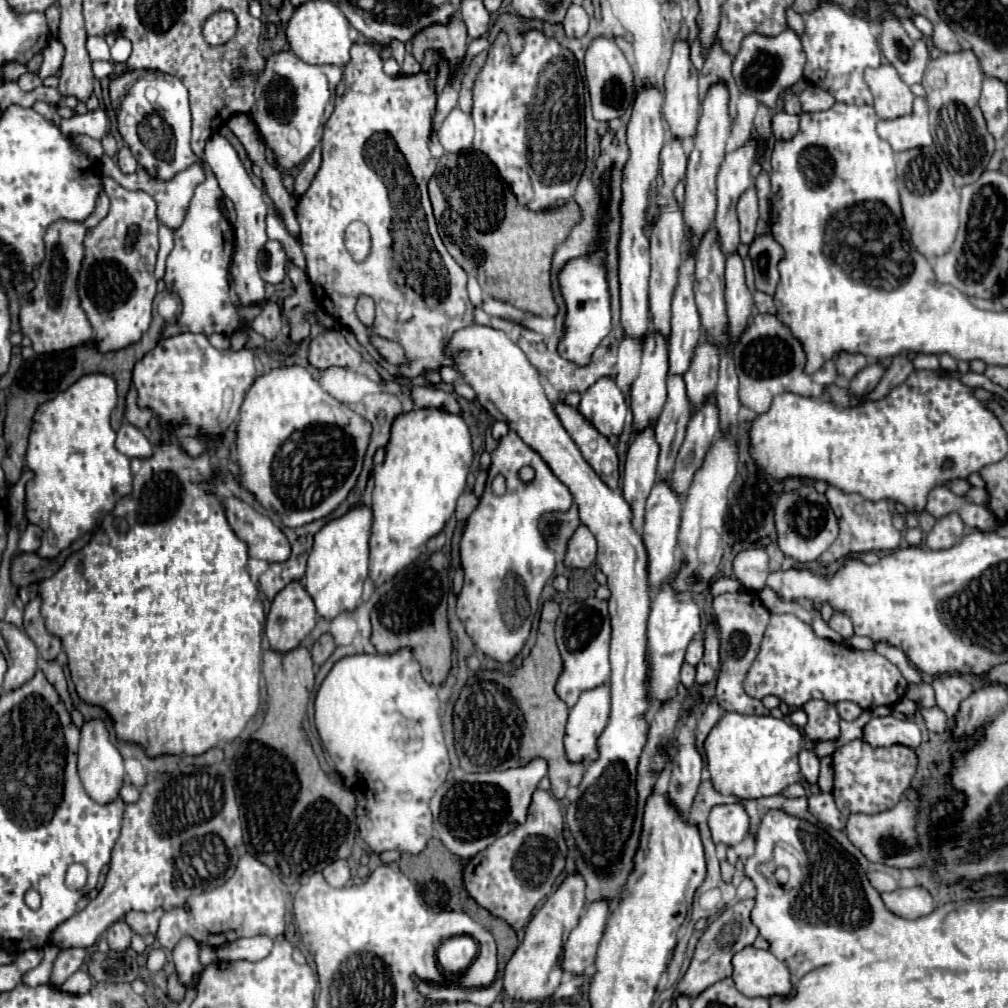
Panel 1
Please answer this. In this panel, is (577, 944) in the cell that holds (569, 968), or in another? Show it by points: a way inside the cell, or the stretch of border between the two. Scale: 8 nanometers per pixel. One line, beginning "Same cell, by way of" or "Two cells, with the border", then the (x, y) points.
Same cell, by way of (573, 956)

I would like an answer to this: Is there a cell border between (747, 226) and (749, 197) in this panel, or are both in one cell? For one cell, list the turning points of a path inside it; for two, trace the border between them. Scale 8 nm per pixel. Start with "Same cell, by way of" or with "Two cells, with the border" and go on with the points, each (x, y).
Same cell, by way of (750, 212)

